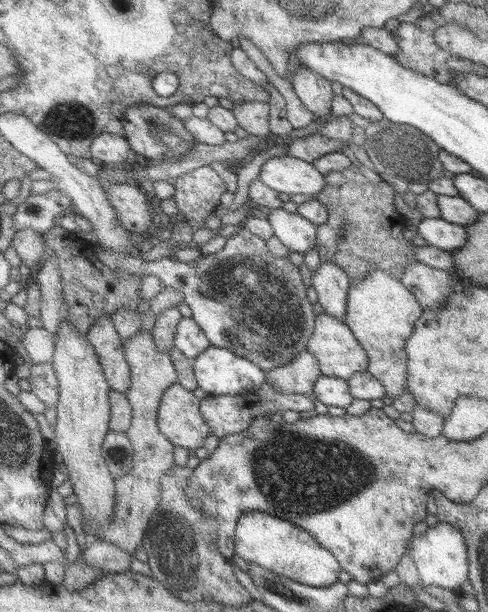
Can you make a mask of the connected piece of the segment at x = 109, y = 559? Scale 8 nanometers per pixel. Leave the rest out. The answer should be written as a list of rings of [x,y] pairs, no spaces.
[[[95,539],[88,540],[85,550],[81,552],[80,557],[83,559],[83,561],[85,561],[85,563],[87,563],[87,565],[91,565],[91,567],[95,567],[97,571],[100,571],[100,575],[121,575],[131,572],[130,565],[132,556],[108,541]]]

